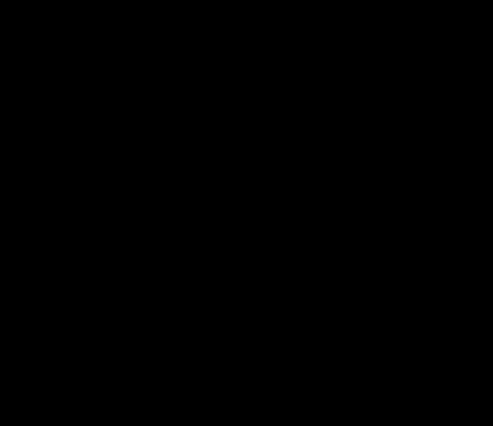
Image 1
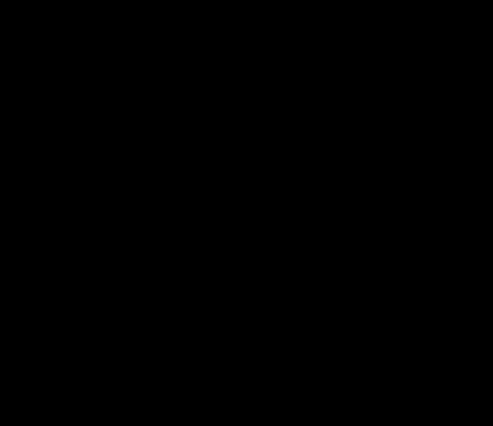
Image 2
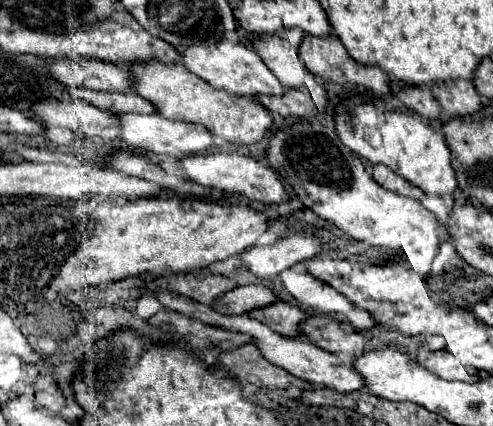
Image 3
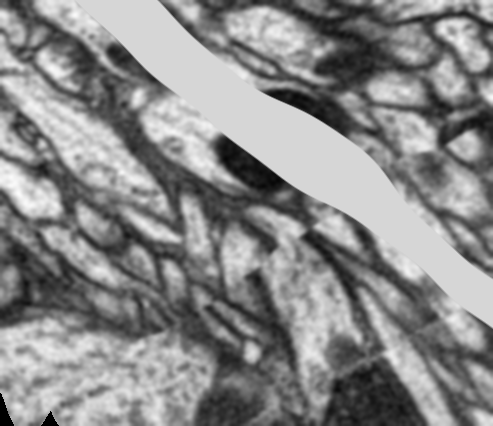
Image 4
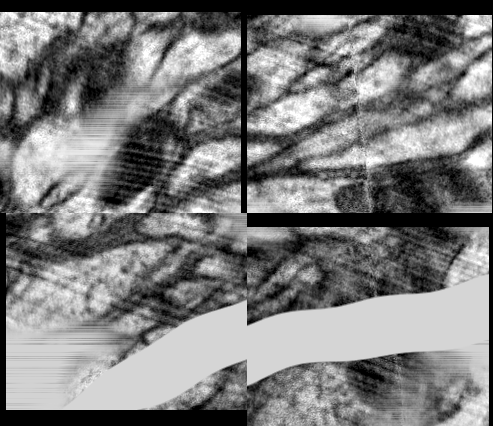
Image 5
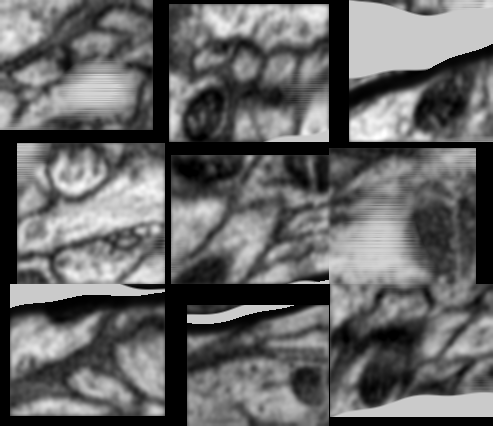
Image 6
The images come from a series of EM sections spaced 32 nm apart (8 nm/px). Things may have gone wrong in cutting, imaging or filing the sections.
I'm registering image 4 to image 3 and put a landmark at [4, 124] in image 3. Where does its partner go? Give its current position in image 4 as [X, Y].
[482, 381]

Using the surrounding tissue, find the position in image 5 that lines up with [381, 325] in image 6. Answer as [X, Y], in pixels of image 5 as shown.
[89, 43]

